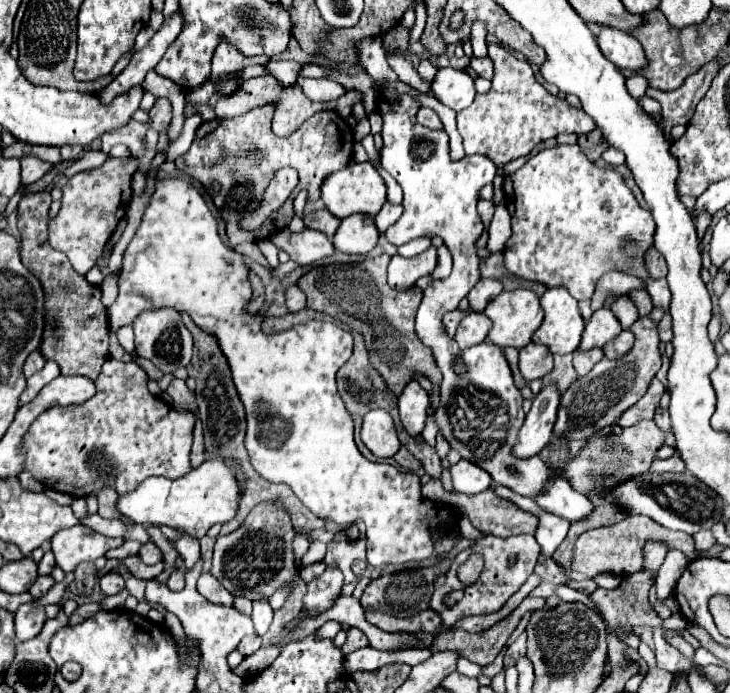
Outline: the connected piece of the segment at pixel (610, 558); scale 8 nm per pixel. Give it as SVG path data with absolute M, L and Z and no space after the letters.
M629 516L613 526L603 526L603 528L595 528L589 530L585 534L581 534L575 542L575 550L573 550L573 562L571 562L571 570L585 574L587 578L593 578L599 572L613 572L619 576L625 574L633 574L641 570L643 564L643 554L641 554L641 546L645 540L663 540L669 542L671 548L681 550L685 554L689 554L689 562L692 562L695 557L694 539L689 534L683 532L671 532L663 526L659 526L657 522L649 520L647 516Z

